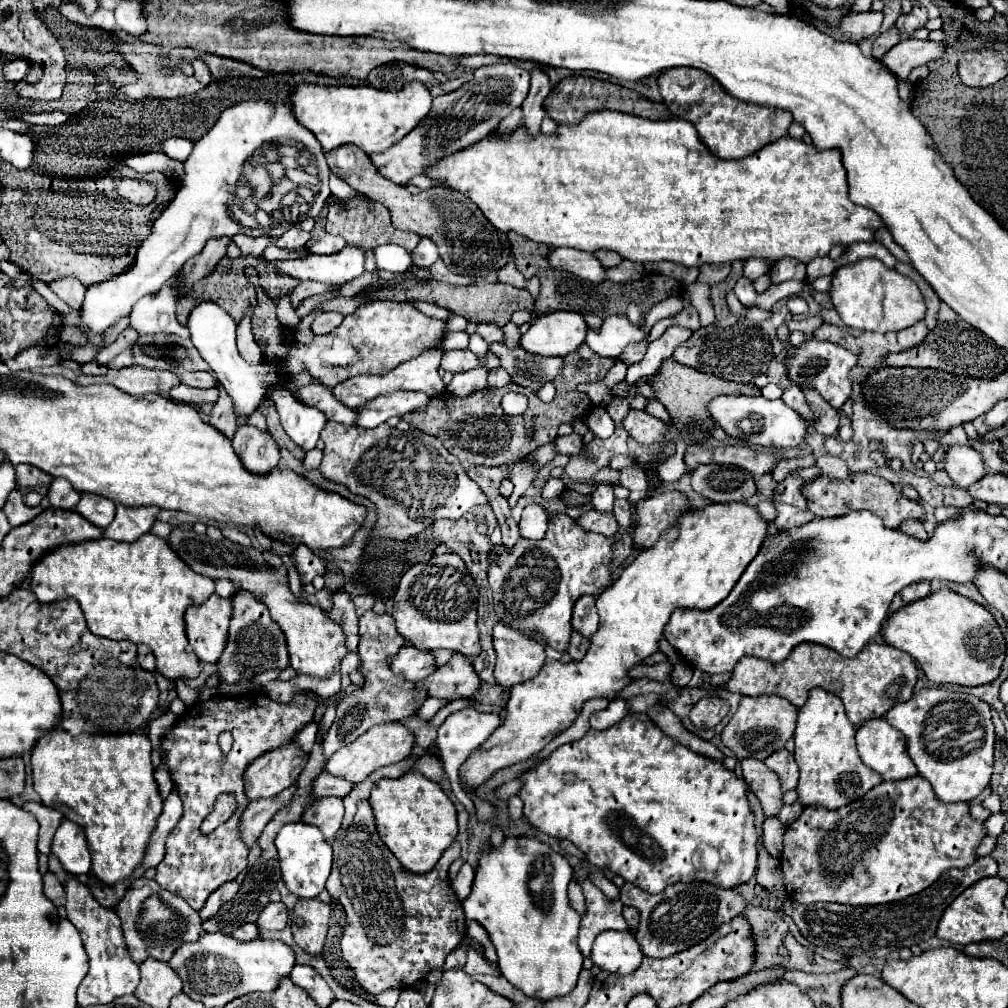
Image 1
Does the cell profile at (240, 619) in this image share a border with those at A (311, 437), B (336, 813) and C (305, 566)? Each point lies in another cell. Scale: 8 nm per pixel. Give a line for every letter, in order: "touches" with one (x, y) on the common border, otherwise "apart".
A: apart
B: apart
C: apart

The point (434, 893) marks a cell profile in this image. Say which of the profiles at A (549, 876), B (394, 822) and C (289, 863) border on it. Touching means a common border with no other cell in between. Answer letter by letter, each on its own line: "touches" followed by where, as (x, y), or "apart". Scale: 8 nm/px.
A: touches (463, 909)
B: touches (393, 852)
C: touches (331, 866)

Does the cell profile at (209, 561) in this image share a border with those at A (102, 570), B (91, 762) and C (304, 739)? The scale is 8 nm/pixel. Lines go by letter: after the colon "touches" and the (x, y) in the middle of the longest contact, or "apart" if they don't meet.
A: touches (186, 563)
B: apart
C: apart

